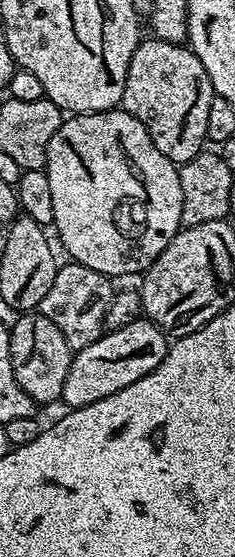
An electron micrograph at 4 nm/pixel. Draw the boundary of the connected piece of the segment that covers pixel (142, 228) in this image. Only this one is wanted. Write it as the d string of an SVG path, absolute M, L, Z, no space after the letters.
M93 111L91 115L63 118L60 129L48 141L44 170L52 189L53 230L58 230L58 239L70 254L67 256L88 269L96 269L96 273L141 276L182 227L184 193L180 193L178 167L156 149L148 129L126 111Z

